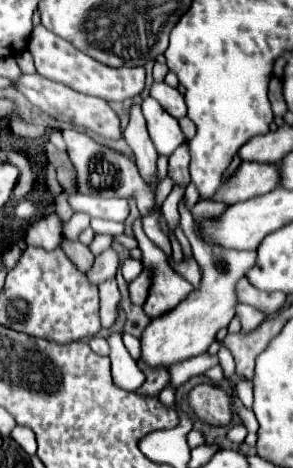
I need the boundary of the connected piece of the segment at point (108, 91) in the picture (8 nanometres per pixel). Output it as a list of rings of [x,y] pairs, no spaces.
[[[42,25],[34,27],[30,41],[28,41],[28,47],[34,57],[36,71],[42,77],[52,79],[56,83],[64,83],[84,95],[94,95],[94,97],[100,97],[100,99],[112,103],[112,101],[124,101],[124,99],[136,97],[144,89],[144,81],[146,81],[144,67],[118,67],[118,69],[108,67],[108,65],[88,57],[86,53],[74,49],[68,41],[64,41],[62,37],[44,29]]]

